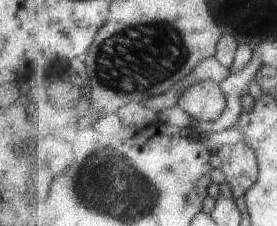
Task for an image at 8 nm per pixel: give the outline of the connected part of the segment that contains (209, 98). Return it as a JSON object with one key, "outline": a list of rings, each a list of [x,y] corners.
{"outline":[[[202,80],[185,90],[178,105],[190,117],[214,123],[227,112],[228,97],[220,83]]]}

